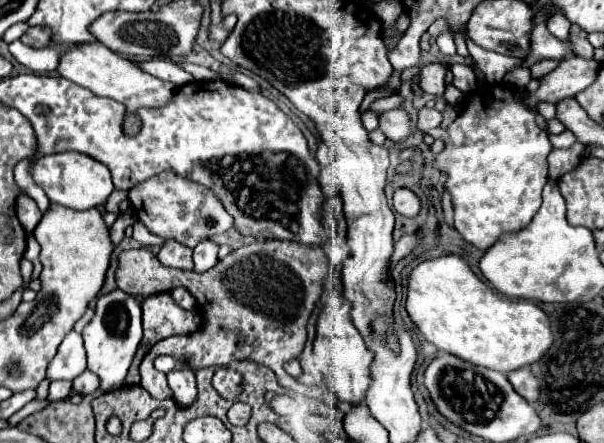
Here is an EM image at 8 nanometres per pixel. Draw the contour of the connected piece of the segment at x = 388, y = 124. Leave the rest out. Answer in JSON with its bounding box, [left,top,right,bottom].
[379,110,411,142]

